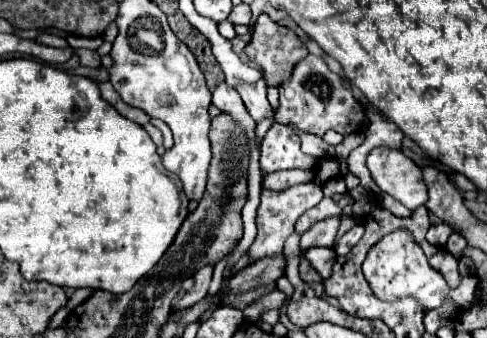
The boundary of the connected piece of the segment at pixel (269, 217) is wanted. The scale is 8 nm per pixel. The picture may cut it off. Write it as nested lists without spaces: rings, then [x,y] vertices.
[[[297,184],[297,186],[289,186],[289,188],[281,190],[281,192],[263,188],[261,190],[261,204],[259,204],[257,218],[255,218],[257,238],[251,244],[251,248],[247,250],[249,262],[257,262],[257,260],[261,260],[265,256],[279,256],[283,252],[285,240],[293,234],[293,226],[295,226],[297,218],[301,214],[305,214],[309,208],[313,208],[315,204],[319,204],[321,198],[323,198],[321,186],[315,186],[315,184]]]

